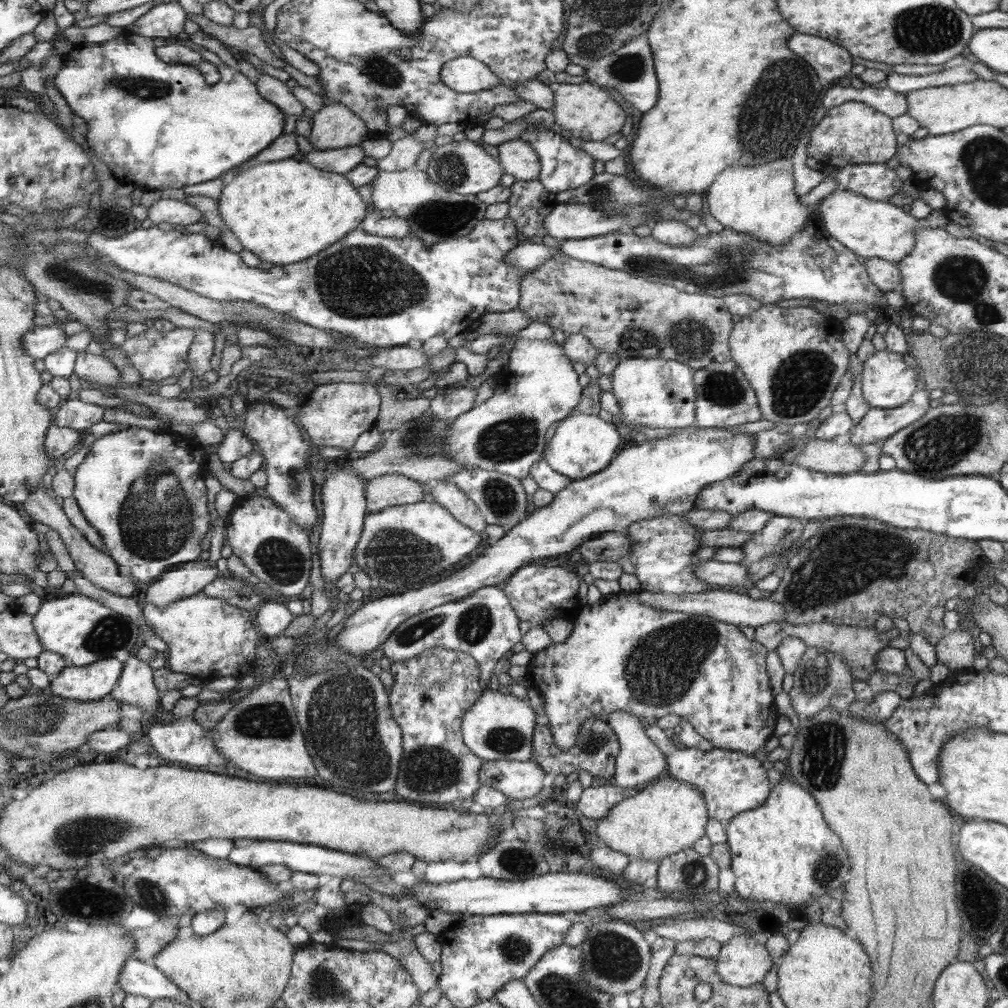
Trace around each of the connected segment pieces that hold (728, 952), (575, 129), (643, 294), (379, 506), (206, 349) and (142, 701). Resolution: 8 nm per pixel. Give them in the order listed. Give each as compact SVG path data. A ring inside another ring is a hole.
M738 935L720 949L717 974L726 984L748 987L763 983L775 965L769 949L758 944L754 935Z
M552 82L549 87L554 93L554 114L555 121L562 126L568 136L581 138L586 141L604 141L610 134L620 132L626 120L626 112L620 108L620 104L614 102L614 98L607 90L602 90L598 85L583 82L580 84L569 84Z
M555 252L550 260L521 278L521 300L517 308L528 314L531 322L546 322L553 330L562 330L566 337L581 332L598 352L613 352L620 359L664 358L682 361L698 369L732 358L729 336L734 322L722 297L682 292L648 276L634 276L618 269L576 260L560 252Z
M398 474L374 478L366 483L368 512L376 514L386 508L416 504L424 500L421 482Z
M202 329L196 330L197 336L189 348L189 368L196 380L204 378L205 383L214 384L219 377L210 365L210 358L214 354L214 334Z
M134 652L123 663L125 670L121 672L120 682L113 688L112 697L123 704L139 706L144 714L154 716L161 697L153 681L155 670L142 662Z

